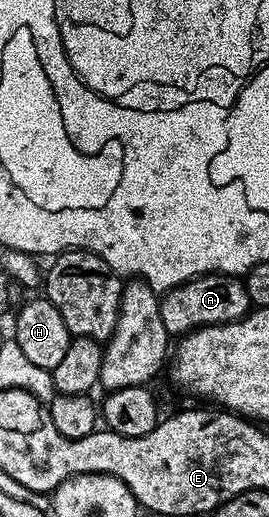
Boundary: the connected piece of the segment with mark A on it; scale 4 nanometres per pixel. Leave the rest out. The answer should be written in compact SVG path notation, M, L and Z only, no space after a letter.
M202 274L190 278L166 291L160 297L161 324L171 336L190 334L202 326L213 324L229 324L233 320L245 317L252 309L249 292L245 288L243 278L234 274Z

